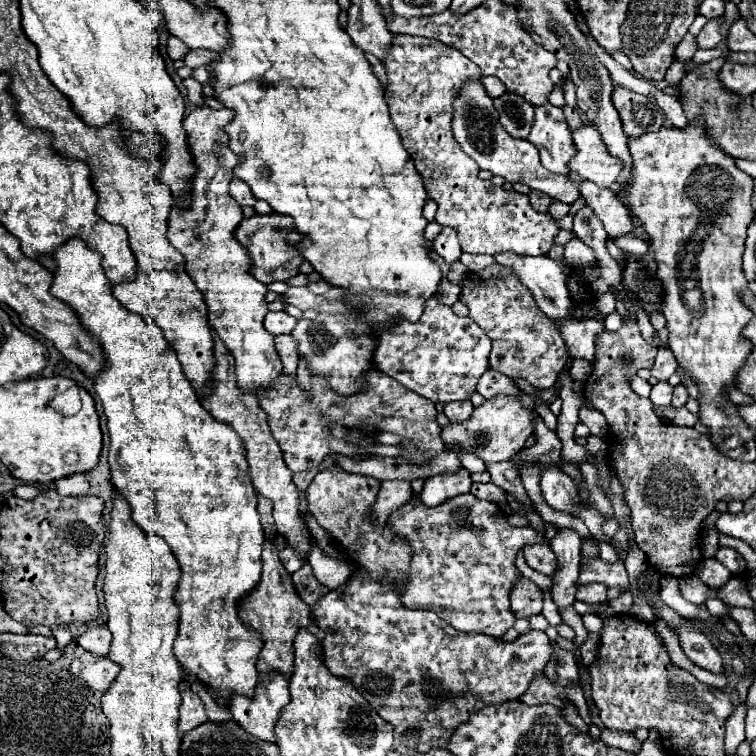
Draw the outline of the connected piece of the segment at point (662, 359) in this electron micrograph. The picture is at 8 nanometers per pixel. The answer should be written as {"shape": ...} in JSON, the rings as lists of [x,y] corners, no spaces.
{"shape":[[[660,348],[660,350],[658,350],[658,356],[656,356],[656,360],[654,360],[654,366],[650,368],[650,372],[652,372],[652,376],[658,378],[658,380],[668,380],[668,378],[676,372],[676,368],[678,368],[678,364],[676,364],[674,354],[672,354],[670,350]]]}

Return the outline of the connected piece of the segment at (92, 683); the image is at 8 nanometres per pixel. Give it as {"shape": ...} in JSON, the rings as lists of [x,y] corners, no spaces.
{"shape":[[[90,652],[78,654],[70,665],[70,671],[74,676],[78,676],[90,688],[100,692],[106,692],[110,688],[110,684],[118,676],[118,670],[120,666],[114,664],[112,660],[102,656],[92,656]]]}

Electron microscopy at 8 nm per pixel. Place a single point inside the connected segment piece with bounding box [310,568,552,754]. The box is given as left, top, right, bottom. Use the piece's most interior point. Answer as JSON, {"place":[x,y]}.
{"place":[433,677]}

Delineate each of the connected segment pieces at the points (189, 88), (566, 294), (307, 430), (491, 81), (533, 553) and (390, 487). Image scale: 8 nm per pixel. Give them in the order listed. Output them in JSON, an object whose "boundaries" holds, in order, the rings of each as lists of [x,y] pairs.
{"boundaries":[[[[186,78],[186,80],[184,80],[184,86],[186,86],[186,96],[188,96],[188,100],[190,100],[192,104],[196,104],[196,106],[204,104],[204,102],[202,102],[202,86],[200,86],[194,78]]],[[[498,252],[494,254],[494,260],[502,266],[512,268],[518,278],[522,280],[524,286],[530,288],[530,292],[536,298],[536,304],[540,306],[540,310],[552,318],[552,320],[568,320],[574,318],[574,302],[570,298],[570,290],[566,286],[568,282],[568,272],[570,268],[566,266],[566,262],[558,262],[558,260],[550,260],[548,256],[520,256],[520,254],[512,254],[512,252]]],[[[372,370],[364,384],[368,386],[366,392],[342,398],[340,394],[328,390],[328,386],[324,386],[324,380],[312,376],[312,400],[308,400],[304,398],[302,388],[298,384],[292,384],[290,376],[282,374],[280,384],[276,384],[276,392],[260,396],[260,406],[268,414],[272,436],[278,440],[284,452],[284,462],[292,472],[312,470],[322,464],[328,452],[328,420],[348,428],[364,426],[368,434],[376,434],[376,430],[398,434],[402,438],[400,448],[404,450],[404,458],[414,464],[428,462],[430,458],[444,452],[444,444],[440,440],[442,428],[434,420],[436,406],[432,400],[408,390],[406,386],[386,374],[380,374],[378,370]]],[[[482,76],[481,82],[484,84],[484,88],[486,88],[486,92],[488,92],[490,98],[498,98],[498,96],[502,96],[506,92],[504,84],[496,76]]],[[[534,544],[534,546],[526,546],[524,548],[524,556],[530,568],[546,574],[546,576],[554,576],[554,572],[558,570],[558,562],[556,562],[556,554],[552,552],[552,548],[548,544]]],[[[384,480],[368,516],[372,518],[374,524],[384,526],[388,516],[394,510],[398,510],[404,502],[408,502],[410,498],[412,498],[410,482],[406,482],[406,480]]]]}

